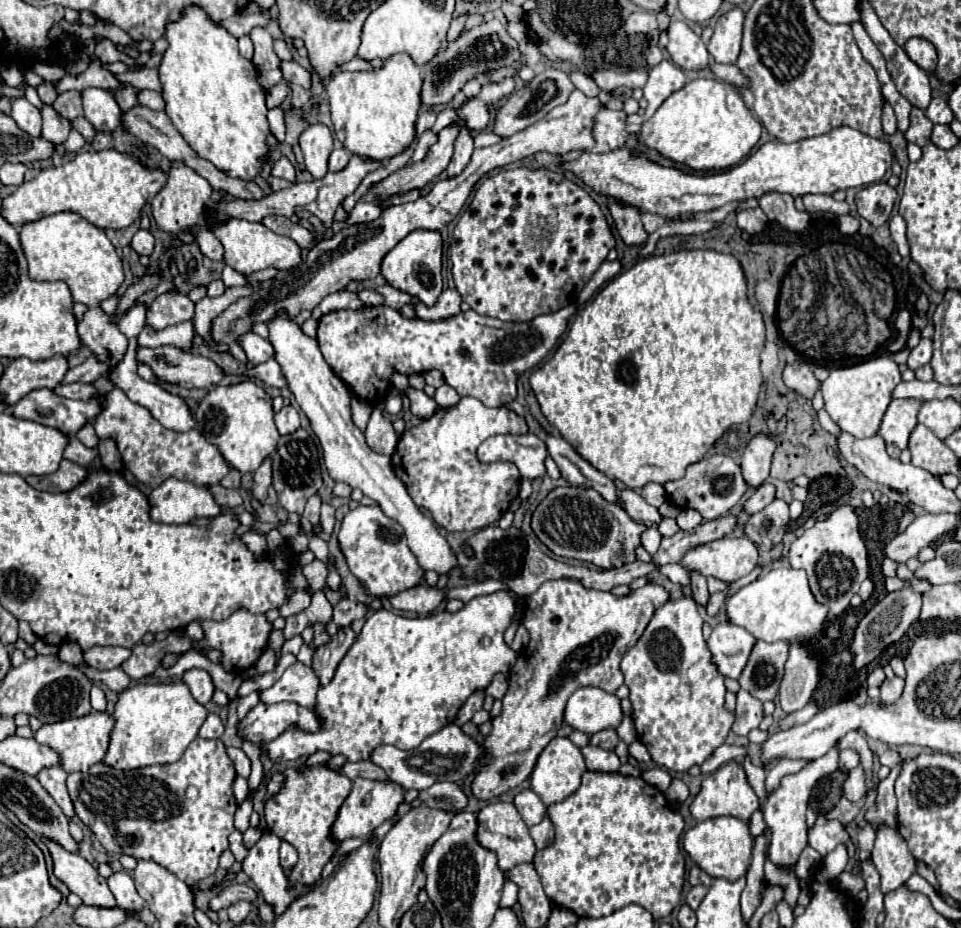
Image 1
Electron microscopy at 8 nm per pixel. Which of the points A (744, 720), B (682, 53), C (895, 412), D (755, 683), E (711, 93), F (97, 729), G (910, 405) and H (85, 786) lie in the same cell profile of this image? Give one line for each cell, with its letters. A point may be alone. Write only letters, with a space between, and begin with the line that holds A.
A
B
C G
D
E
F
H

